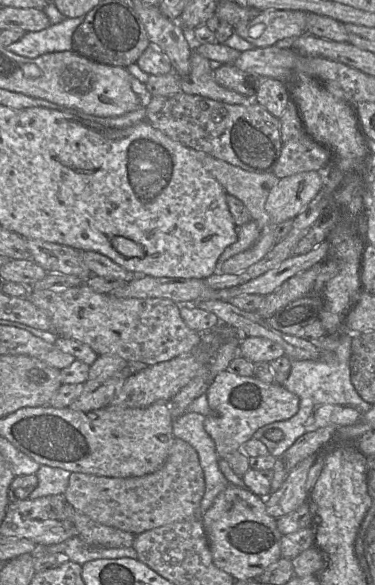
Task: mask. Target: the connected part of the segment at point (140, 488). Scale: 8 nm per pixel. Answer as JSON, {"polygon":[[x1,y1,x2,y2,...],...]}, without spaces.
{"polygon":[[175,438,169,456,158,471,132,478,113,478,72,472,63,494,74,509,92,520,134,535,174,522,197,519,205,494,205,478,197,451]]}

